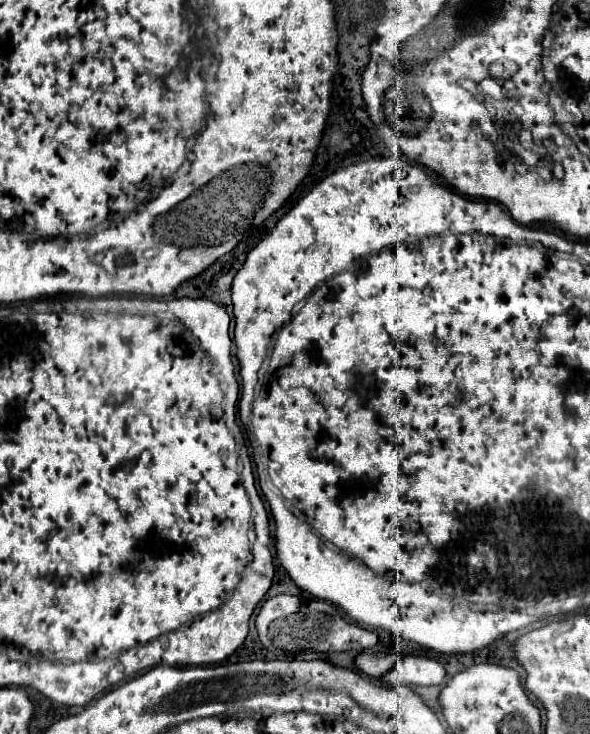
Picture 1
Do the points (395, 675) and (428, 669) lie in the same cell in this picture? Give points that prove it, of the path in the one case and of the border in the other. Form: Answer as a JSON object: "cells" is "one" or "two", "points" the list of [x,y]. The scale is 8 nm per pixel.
{"cells":"one","points":[[423,674]]}

